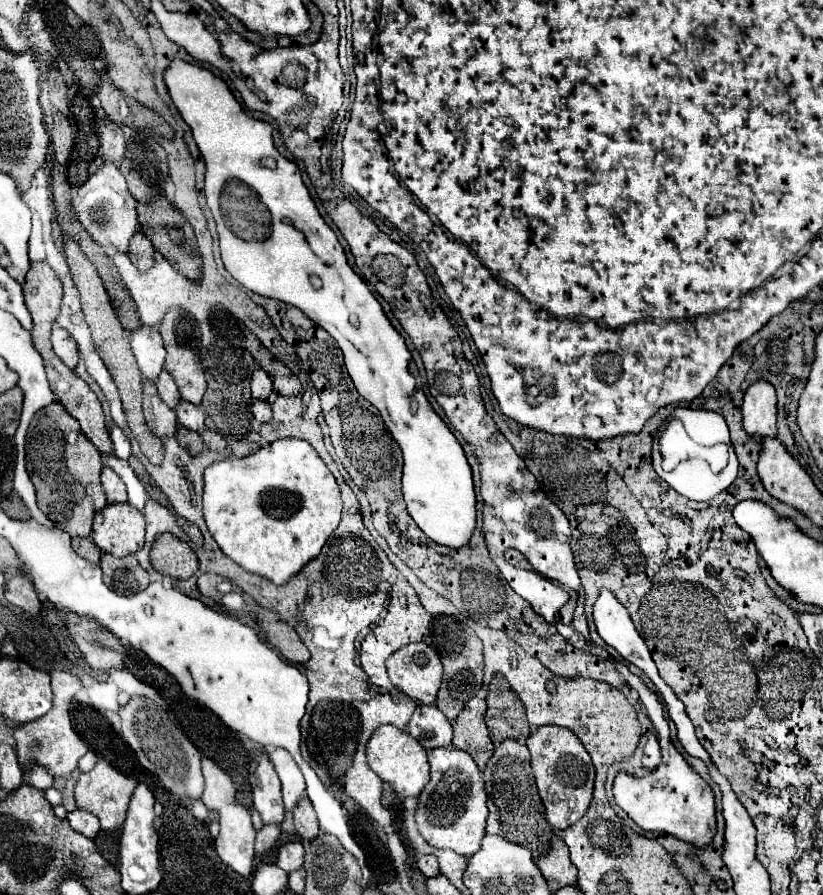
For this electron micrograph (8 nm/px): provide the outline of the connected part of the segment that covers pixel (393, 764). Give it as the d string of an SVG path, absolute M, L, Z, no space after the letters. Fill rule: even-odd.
M381 726L373 732L371 740L367 742L367 762L369 768L383 782L391 784L401 798L417 798L425 788L425 784L429 782L429 764L425 748L419 746L417 740L411 738L407 732L395 726Z

